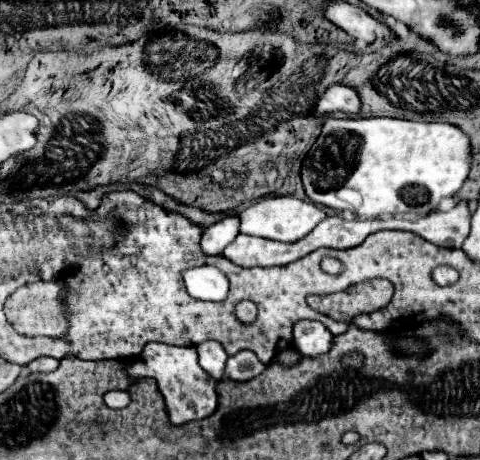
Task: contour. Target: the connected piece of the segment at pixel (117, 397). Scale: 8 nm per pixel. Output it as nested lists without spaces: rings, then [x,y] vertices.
[[[123,390],[109,391],[104,395],[103,399],[105,404],[112,409],[125,408],[131,402],[129,393]]]

